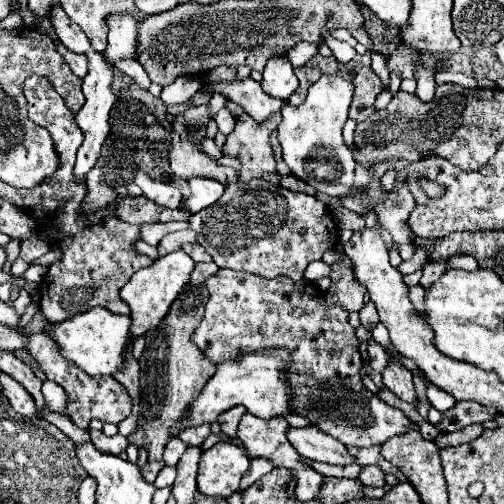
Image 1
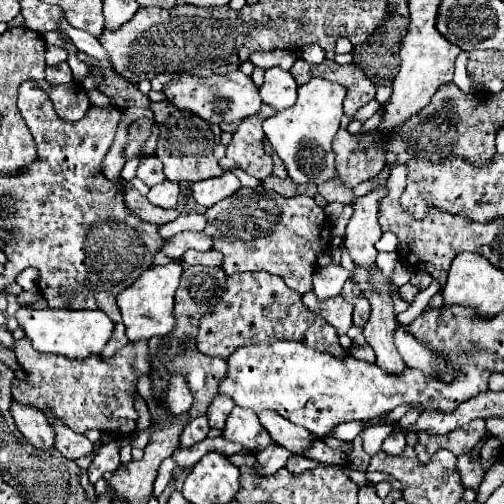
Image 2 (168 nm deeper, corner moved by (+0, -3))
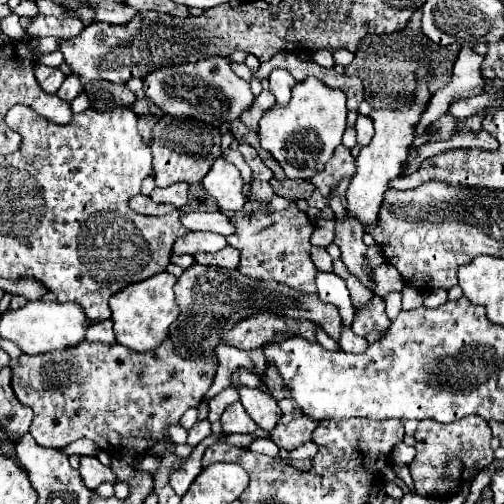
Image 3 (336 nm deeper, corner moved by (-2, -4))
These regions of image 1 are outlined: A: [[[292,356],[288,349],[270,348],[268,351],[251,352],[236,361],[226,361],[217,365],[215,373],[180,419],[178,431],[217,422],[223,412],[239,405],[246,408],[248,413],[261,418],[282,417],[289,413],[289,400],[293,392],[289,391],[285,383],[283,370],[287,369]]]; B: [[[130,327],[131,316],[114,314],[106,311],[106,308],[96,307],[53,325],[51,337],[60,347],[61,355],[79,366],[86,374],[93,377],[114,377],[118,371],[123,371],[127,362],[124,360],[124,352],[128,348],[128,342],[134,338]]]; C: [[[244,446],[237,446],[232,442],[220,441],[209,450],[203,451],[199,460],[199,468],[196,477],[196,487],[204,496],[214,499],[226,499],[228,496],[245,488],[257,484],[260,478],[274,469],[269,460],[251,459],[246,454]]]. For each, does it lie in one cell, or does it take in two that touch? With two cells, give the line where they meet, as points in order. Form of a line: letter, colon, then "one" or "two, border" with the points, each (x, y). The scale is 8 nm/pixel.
A: one
B: one
C: two, border (251, 459), (246, 472), (239, 481), (239, 490)

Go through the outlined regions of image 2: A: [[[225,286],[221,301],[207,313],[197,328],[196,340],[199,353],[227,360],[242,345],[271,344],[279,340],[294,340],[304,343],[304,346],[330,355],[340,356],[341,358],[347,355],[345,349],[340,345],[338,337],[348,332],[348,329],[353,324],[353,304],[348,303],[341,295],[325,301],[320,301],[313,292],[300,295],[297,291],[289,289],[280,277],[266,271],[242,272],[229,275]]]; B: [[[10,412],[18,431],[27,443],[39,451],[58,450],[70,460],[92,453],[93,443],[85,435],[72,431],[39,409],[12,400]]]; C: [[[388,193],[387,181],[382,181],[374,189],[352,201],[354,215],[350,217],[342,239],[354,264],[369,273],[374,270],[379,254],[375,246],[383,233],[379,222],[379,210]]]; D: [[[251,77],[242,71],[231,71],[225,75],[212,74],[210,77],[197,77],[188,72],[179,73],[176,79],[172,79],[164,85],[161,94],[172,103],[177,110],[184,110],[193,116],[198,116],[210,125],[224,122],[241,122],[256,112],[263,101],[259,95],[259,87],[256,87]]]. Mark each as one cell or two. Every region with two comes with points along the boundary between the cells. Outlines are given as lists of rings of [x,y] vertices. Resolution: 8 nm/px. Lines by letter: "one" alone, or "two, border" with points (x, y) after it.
A: two, border (301, 295), (301, 301), (310, 310), (326, 320), (335, 329), (338, 336)
B: two, border (50, 418), (48, 421), (54, 432), (55, 449)
C: one
D: one

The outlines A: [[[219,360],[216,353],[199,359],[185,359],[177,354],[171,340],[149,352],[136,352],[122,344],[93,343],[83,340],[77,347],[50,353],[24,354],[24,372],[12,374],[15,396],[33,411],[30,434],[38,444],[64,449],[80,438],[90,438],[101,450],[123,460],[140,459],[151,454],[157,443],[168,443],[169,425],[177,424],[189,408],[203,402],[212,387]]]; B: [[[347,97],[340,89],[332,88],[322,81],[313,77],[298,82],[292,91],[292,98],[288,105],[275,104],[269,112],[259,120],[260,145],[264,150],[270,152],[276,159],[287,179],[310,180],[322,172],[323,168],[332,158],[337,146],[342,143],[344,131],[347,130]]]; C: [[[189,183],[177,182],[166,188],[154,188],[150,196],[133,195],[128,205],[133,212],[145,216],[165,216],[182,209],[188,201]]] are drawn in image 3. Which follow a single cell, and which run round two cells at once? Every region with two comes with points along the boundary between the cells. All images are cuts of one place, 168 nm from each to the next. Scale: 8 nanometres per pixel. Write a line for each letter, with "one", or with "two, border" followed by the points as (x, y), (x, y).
A: one
B: one
C: two, border (149, 197), (158, 203), (171, 203), (176, 209)

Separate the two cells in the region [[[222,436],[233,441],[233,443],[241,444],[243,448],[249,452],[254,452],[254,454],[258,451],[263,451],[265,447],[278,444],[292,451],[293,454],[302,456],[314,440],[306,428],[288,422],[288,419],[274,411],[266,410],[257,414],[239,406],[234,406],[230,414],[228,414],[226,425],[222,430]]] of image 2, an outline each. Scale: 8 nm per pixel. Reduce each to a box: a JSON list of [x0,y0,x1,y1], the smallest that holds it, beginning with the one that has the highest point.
[[222,406,275,454],[257,411,314,456]]

